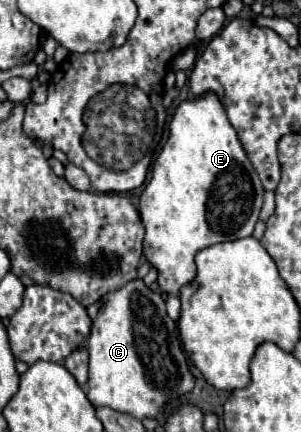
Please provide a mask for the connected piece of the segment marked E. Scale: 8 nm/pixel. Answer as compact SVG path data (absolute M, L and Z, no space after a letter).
M207 91L205 95L181 101L169 123L169 137L153 163L151 181L147 183L139 201L139 215L145 227L143 253L159 271L157 281L161 291L177 295L181 285L193 281L197 273L193 257L197 251L227 239L249 237L259 219L261 205L263 185L237 137L235 127L227 119L219 97L213 91Z

